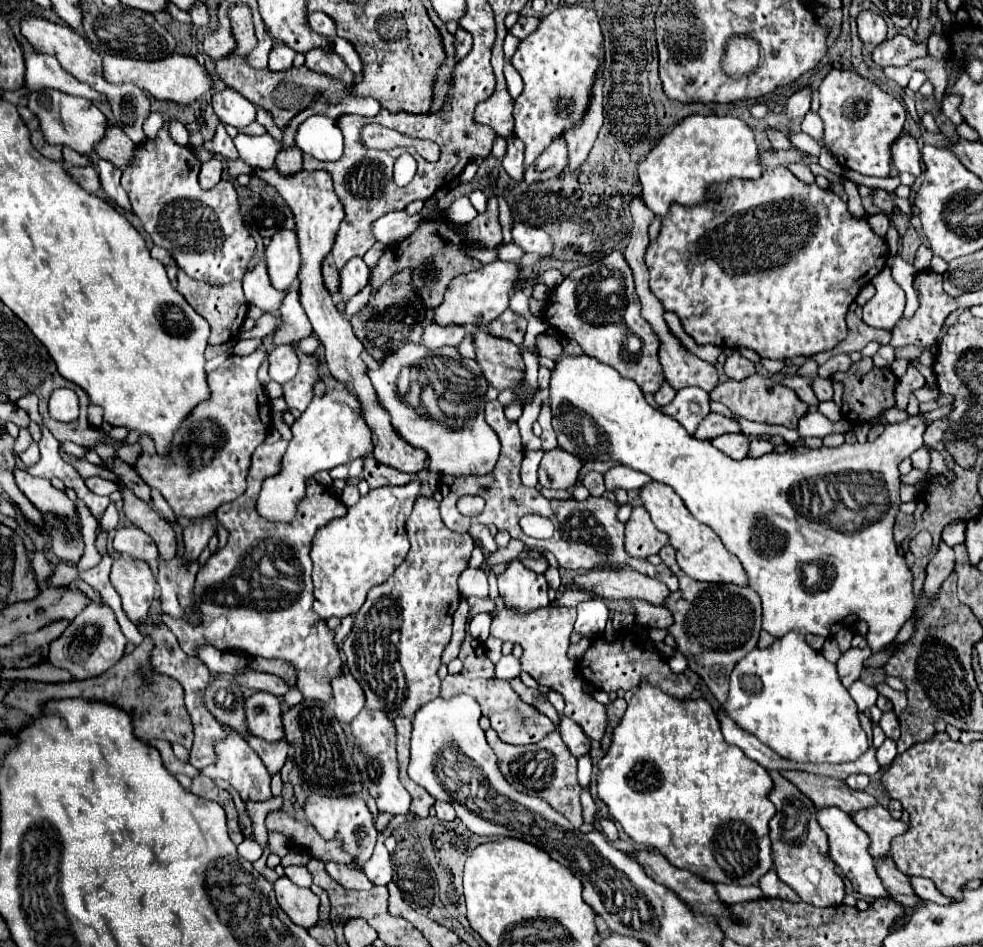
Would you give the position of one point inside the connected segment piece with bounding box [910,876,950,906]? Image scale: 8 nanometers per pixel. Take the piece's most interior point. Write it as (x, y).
(925, 888)

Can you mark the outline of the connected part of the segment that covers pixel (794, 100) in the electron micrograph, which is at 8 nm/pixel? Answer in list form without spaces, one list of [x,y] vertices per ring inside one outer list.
[[[804,88],[804,90],[790,96],[784,112],[790,120],[794,120],[794,118],[804,118],[804,114],[808,110],[810,110],[810,88]]]

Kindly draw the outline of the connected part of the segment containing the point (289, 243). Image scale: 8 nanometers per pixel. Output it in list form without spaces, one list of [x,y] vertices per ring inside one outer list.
[[[284,230],[272,236],[266,246],[266,268],[276,290],[284,292],[290,288],[300,270],[300,250],[294,232]]]

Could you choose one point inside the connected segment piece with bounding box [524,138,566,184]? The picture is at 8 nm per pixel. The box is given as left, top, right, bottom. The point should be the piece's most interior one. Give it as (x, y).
(551, 164)

